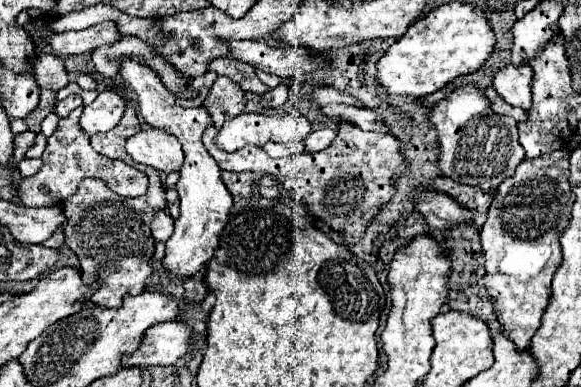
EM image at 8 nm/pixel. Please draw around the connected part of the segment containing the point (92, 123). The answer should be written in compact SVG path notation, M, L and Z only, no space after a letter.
M103 90L95 102L85 106L81 114L81 128L87 134L107 132L121 120L125 112L125 100L115 90Z

